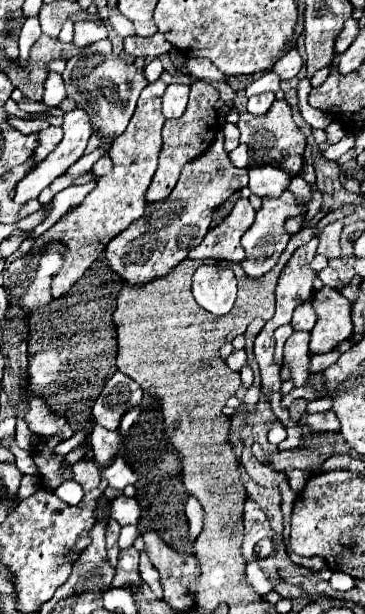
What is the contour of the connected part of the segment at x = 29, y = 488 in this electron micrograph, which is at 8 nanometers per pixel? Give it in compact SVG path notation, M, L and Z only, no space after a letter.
M24 475L17 492L17 501L20 502L22 499L31 496L39 487L40 482L35 476Z

